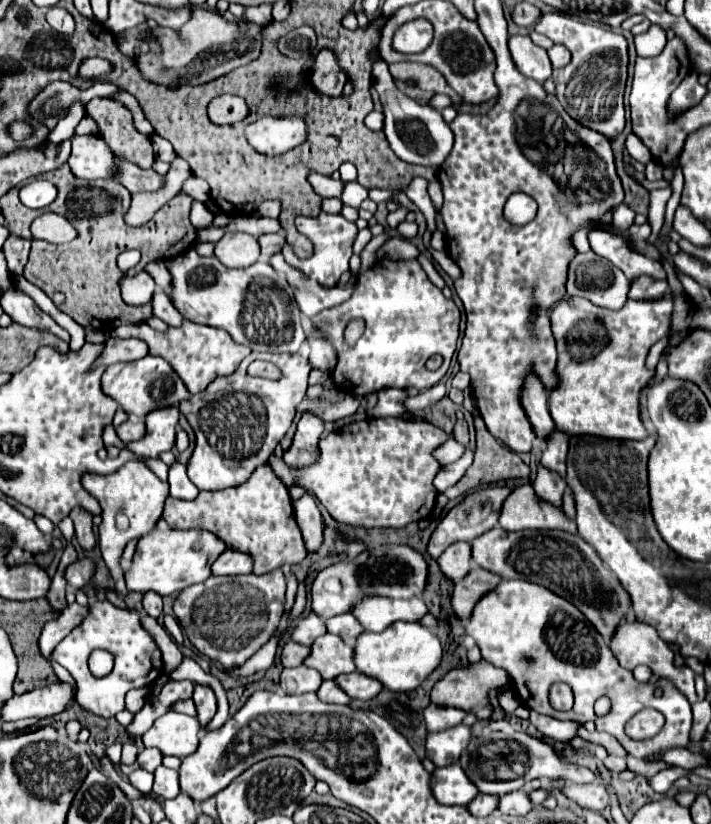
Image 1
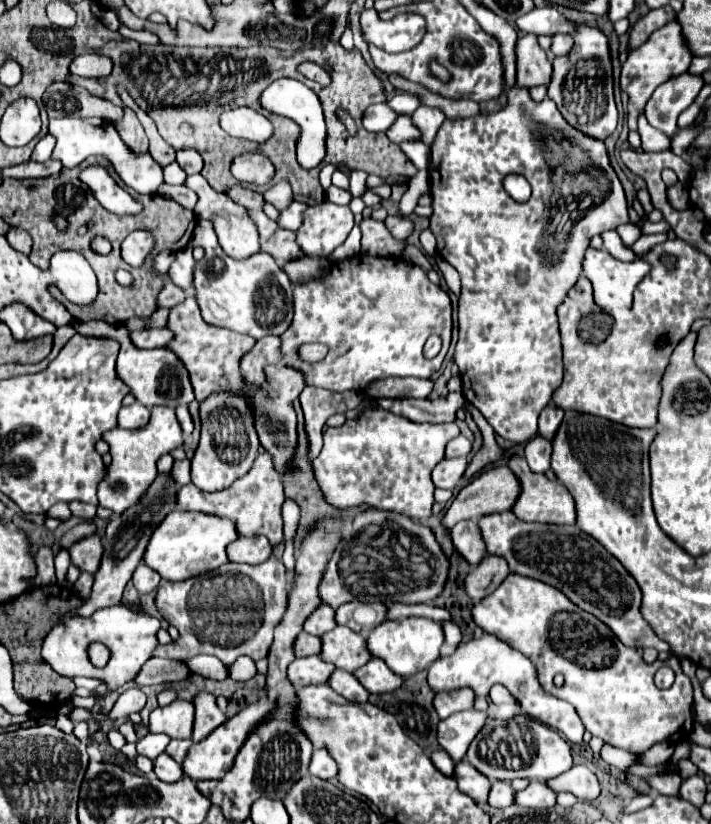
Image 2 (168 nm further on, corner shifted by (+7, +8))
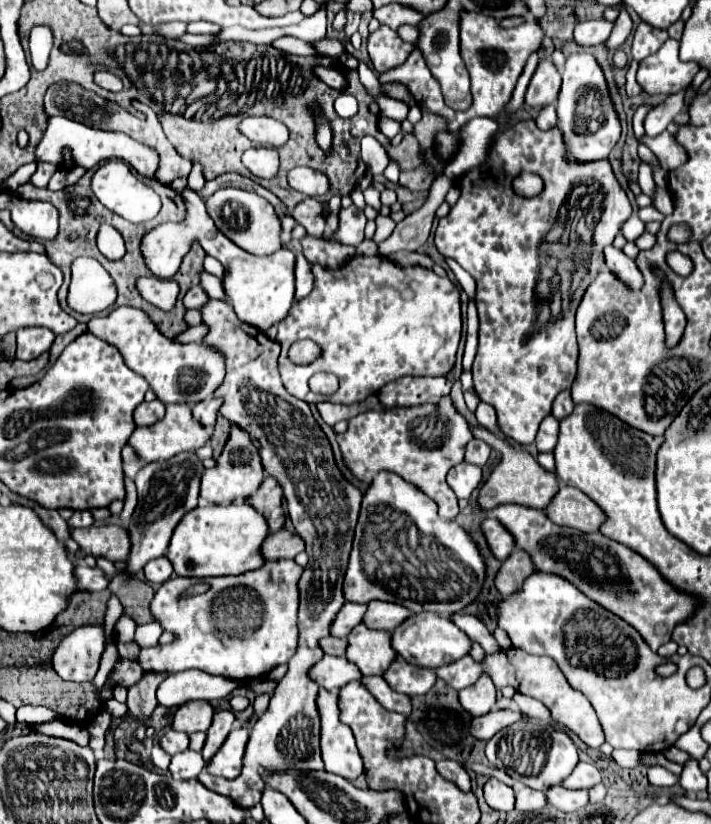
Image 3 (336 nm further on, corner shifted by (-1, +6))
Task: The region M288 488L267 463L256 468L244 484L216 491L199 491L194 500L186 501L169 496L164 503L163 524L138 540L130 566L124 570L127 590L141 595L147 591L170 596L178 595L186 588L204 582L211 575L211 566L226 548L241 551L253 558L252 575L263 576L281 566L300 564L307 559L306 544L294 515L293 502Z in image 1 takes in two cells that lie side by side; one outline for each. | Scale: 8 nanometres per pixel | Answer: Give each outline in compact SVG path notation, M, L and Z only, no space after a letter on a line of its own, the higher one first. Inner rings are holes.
M267 463L256 468L244 484L216 491L199 491L194 500L169 496L164 503L163 524L176 530L207 530L225 542L227 548L253 558L252 575L263 576L281 566L307 559L306 544L294 515L288 488Z
M157 526L138 540L130 566L123 571L126 588L141 595L147 591L154 591L163 597L178 595L182 590L207 580L213 562L226 548L225 542L207 530L176 530Z

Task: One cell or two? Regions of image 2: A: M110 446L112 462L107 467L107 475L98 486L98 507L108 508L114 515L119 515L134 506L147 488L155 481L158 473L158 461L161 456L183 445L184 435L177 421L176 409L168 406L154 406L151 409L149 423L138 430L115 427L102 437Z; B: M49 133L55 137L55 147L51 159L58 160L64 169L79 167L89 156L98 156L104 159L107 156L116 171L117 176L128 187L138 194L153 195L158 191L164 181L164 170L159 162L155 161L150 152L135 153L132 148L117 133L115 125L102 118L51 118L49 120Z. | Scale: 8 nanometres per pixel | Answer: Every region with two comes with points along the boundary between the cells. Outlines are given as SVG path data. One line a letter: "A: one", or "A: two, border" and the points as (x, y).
A: one
B: one

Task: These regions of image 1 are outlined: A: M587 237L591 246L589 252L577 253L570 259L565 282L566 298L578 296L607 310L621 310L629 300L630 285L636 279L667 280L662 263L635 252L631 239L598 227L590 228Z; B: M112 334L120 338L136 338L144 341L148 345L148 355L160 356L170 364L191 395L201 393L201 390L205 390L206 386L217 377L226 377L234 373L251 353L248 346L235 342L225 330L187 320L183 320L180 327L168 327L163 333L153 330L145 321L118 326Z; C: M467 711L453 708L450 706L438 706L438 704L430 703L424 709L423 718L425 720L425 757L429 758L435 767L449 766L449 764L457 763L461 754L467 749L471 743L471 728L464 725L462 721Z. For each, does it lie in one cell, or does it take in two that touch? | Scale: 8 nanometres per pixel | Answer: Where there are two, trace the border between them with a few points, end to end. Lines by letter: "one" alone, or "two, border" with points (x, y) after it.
A: two, border (590, 249), (611, 261), (631, 282)
B: one
C: two, border (461, 723), (447, 729), (426, 734)

